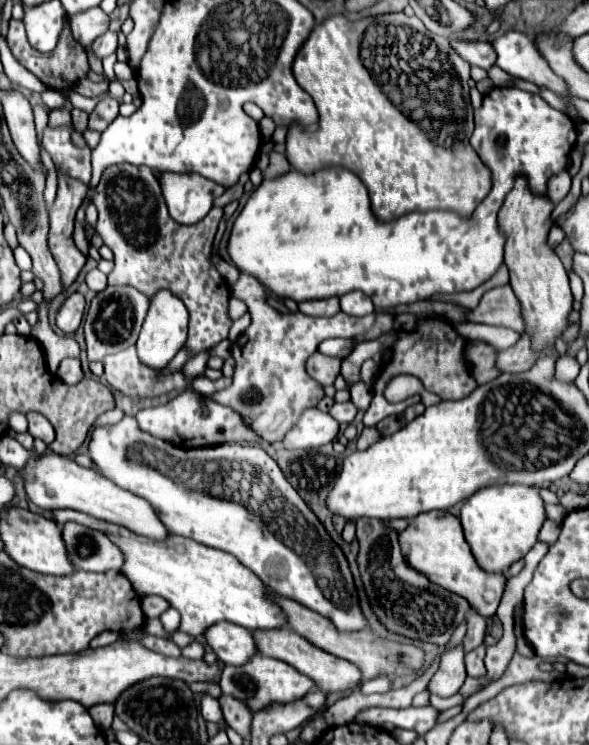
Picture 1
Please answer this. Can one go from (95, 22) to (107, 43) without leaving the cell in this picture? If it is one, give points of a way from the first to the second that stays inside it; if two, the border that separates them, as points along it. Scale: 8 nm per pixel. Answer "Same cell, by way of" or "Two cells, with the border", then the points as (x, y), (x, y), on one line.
Two cells, with the border (90, 47), (92, 45), (92, 42), (94, 42), (96, 38), (99, 38), (102, 34), (105, 34), (107, 31), (109, 31)

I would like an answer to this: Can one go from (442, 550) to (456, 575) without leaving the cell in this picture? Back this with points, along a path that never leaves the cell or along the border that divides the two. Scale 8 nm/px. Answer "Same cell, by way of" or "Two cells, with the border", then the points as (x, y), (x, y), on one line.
Same cell, by way of (459, 563)

